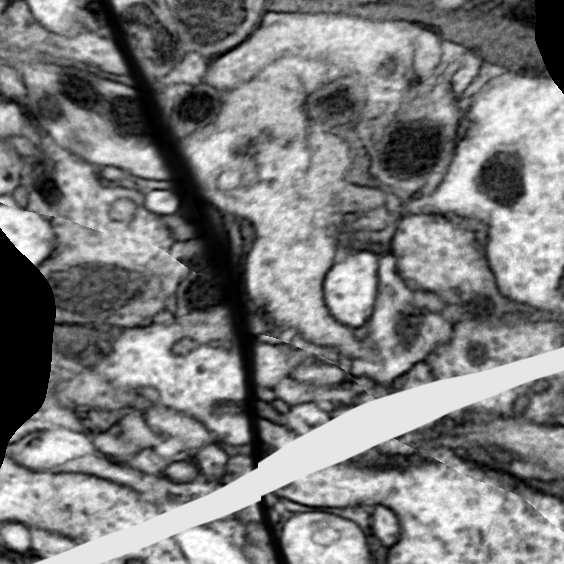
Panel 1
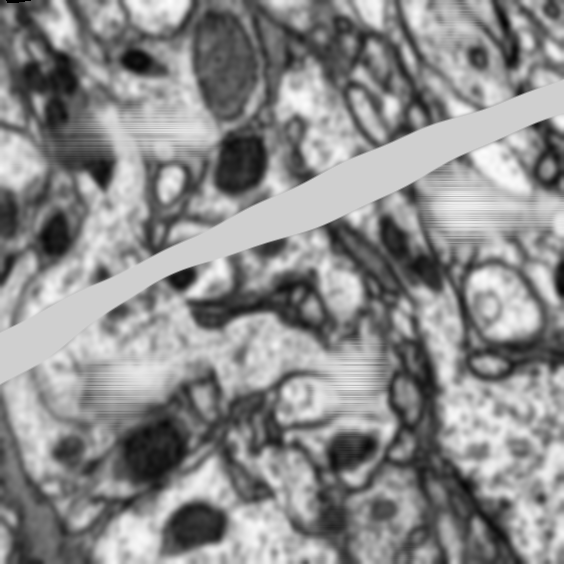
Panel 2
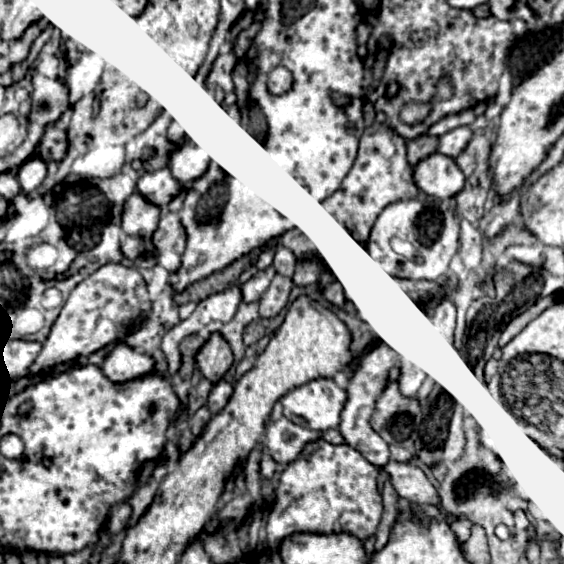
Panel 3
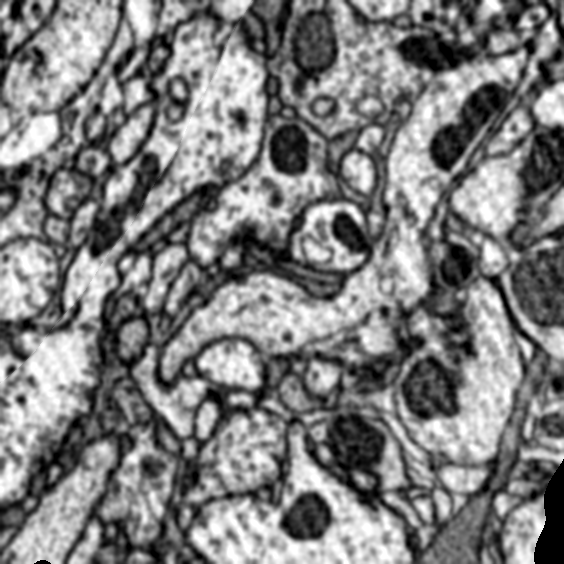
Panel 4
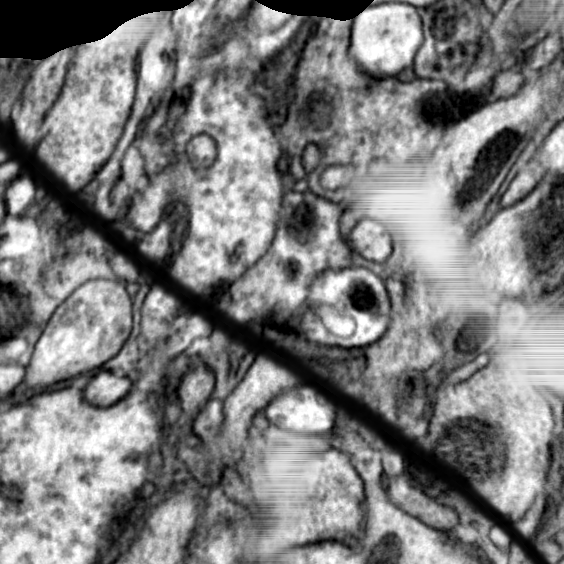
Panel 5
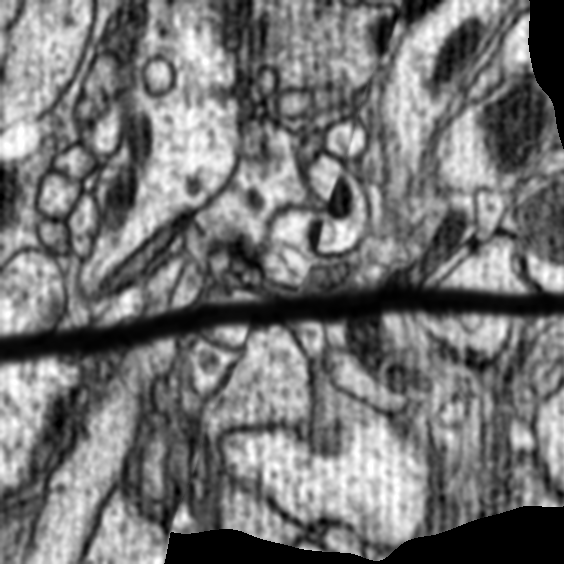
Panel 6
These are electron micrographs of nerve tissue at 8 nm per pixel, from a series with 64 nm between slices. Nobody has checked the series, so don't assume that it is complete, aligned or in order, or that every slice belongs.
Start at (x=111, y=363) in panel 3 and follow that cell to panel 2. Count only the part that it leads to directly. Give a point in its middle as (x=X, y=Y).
(x=489, y=364)

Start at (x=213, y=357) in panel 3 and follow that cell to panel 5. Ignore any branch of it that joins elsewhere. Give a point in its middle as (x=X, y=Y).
(x=199, y=386)

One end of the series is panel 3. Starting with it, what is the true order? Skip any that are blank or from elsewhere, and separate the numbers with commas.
3, 6, 5, 4, 1, 2

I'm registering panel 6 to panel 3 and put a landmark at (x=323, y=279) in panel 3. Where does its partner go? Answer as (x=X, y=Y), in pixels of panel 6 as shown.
(x=239, y=263)

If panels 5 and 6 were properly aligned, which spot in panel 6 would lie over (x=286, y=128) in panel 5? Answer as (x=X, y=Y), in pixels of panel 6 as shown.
(x=239, y=52)

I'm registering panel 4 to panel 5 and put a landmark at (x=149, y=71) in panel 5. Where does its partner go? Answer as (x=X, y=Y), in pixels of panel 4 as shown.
(x=134, y=6)

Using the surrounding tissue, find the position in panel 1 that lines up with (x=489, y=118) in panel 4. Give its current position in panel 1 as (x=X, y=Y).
(x=92, y=79)

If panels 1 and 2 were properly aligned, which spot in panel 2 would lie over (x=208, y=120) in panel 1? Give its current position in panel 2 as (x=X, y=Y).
(x=69, y=249)

